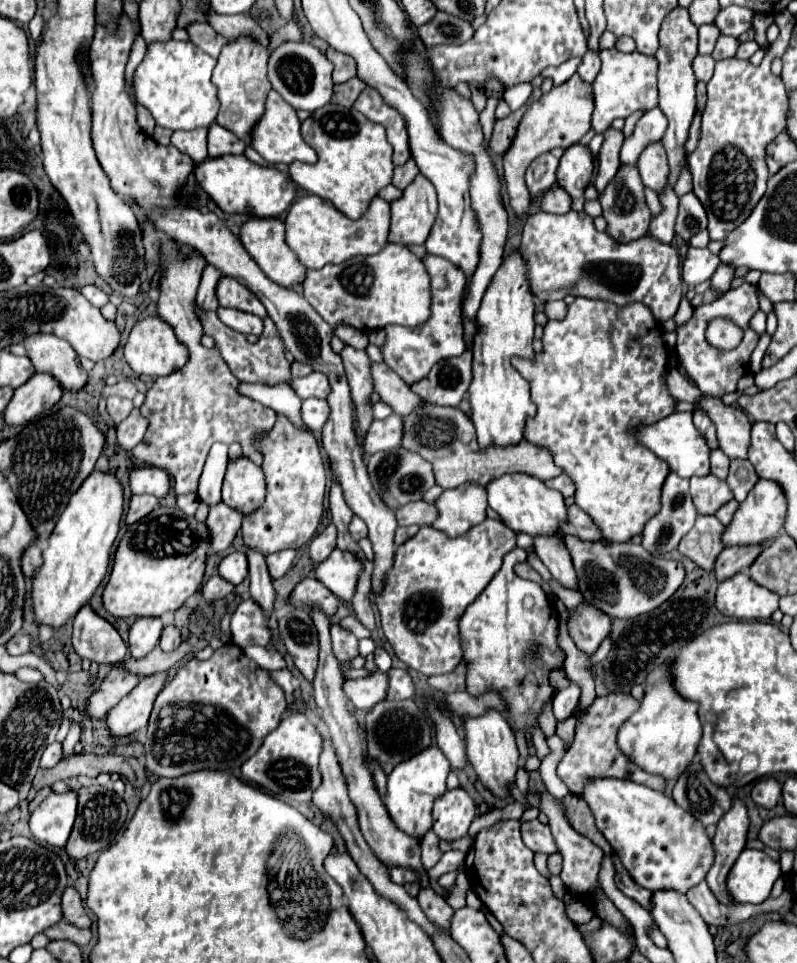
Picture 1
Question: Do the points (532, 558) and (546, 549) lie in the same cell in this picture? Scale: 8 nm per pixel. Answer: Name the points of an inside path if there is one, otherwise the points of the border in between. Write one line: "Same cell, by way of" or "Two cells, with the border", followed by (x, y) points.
Two cells, with the border (534, 551), (537, 553), (537, 556), (539, 556), (539, 558), (541, 559), (541, 562), (543, 562), (543, 564), (547, 566), (553, 578)

